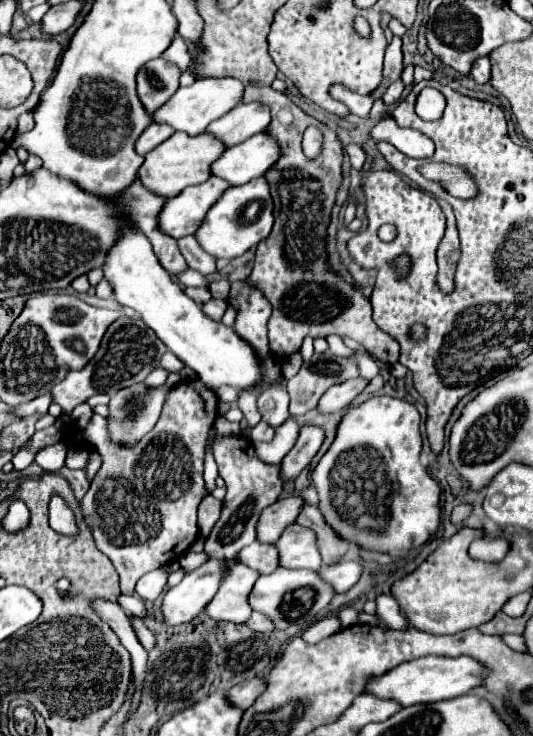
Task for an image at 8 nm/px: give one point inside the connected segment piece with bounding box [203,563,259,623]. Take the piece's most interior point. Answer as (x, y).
(230, 604)

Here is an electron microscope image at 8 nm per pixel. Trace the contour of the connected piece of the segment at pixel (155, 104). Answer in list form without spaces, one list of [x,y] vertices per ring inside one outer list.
[[[153,59],[141,67],[137,73],[137,93],[147,113],[159,109],[177,91],[179,75],[181,71],[163,59]]]

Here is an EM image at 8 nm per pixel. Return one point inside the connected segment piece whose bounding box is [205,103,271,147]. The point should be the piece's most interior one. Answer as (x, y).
(245, 120)

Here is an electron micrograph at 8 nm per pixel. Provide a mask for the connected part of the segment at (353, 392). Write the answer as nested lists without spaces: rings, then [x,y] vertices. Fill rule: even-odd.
[[[357,377],[357,379],[349,379],[341,385],[333,385],[331,389],[327,389],[323,393],[323,397],[319,399],[317,411],[321,415],[331,415],[331,413],[339,413],[343,407],[347,407],[363,389],[365,389],[367,381]]]

